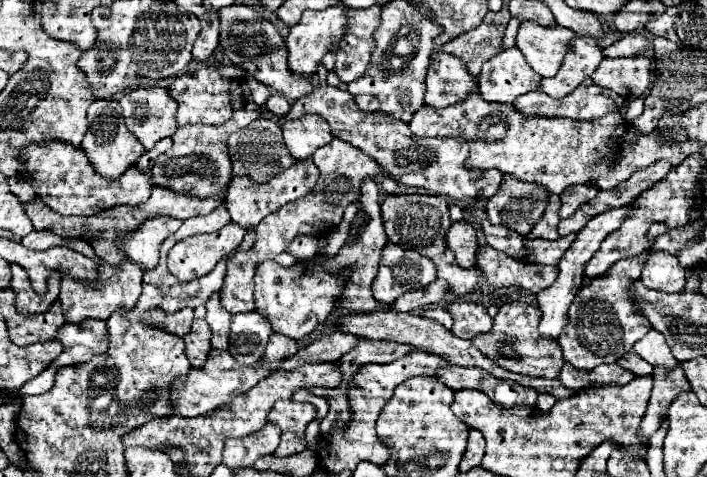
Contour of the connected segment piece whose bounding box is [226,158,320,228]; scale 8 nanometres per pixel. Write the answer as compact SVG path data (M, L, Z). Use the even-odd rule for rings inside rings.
M306 158L306 160L298 160L294 162L294 166L290 166L288 170L284 170L282 174L274 176L270 182L266 184L258 184L254 182L252 178L246 178L246 176L236 176L232 178L230 186L228 186L228 196L226 196L226 208L232 216L232 220L244 228L248 226L256 226L264 216L272 214L274 210L282 208L286 202L292 202L292 200L298 200L302 196L306 196L318 182L318 176L320 176L320 170L318 166L312 162L312 158Z

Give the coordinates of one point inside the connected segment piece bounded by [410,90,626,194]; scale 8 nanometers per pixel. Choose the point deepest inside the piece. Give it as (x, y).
(556, 152)

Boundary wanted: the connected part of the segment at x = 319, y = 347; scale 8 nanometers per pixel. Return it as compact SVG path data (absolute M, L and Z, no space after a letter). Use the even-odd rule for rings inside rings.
M338 330L338 332L332 332L330 336L324 336L310 343L310 346L306 346L302 352L306 352L306 356L312 362L336 362L344 354L348 354L358 344L358 340L360 340L358 336Z

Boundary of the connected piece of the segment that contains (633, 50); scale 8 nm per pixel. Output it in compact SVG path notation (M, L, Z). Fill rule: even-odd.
M628 32L624 38L614 42L612 46L604 48L606 58L620 58L620 56L638 56L650 48L650 38L640 32Z

